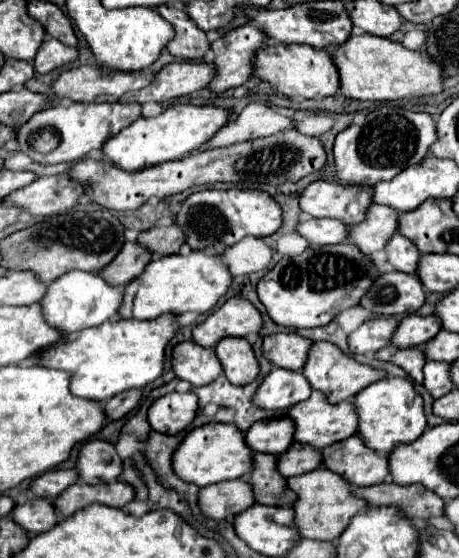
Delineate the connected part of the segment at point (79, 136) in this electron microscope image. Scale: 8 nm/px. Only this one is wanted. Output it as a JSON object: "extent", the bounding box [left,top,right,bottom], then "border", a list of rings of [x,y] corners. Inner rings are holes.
{"extent":[16,104,142,164],"border":[[[70,104],[70,106],[52,106],[42,112],[36,112],[24,126],[16,130],[16,142],[18,142],[18,152],[30,156],[38,164],[60,164],[60,162],[76,162],[84,158],[90,150],[102,148],[104,140],[116,136],[124,126],[128,126],[132,120],[142,116],[142,106],[140,104]],[[40,128],[54,128],[60,132],[60,144],[54,152],[50,154],[38,154],[30,150],[28,146],[28,134]]]}

